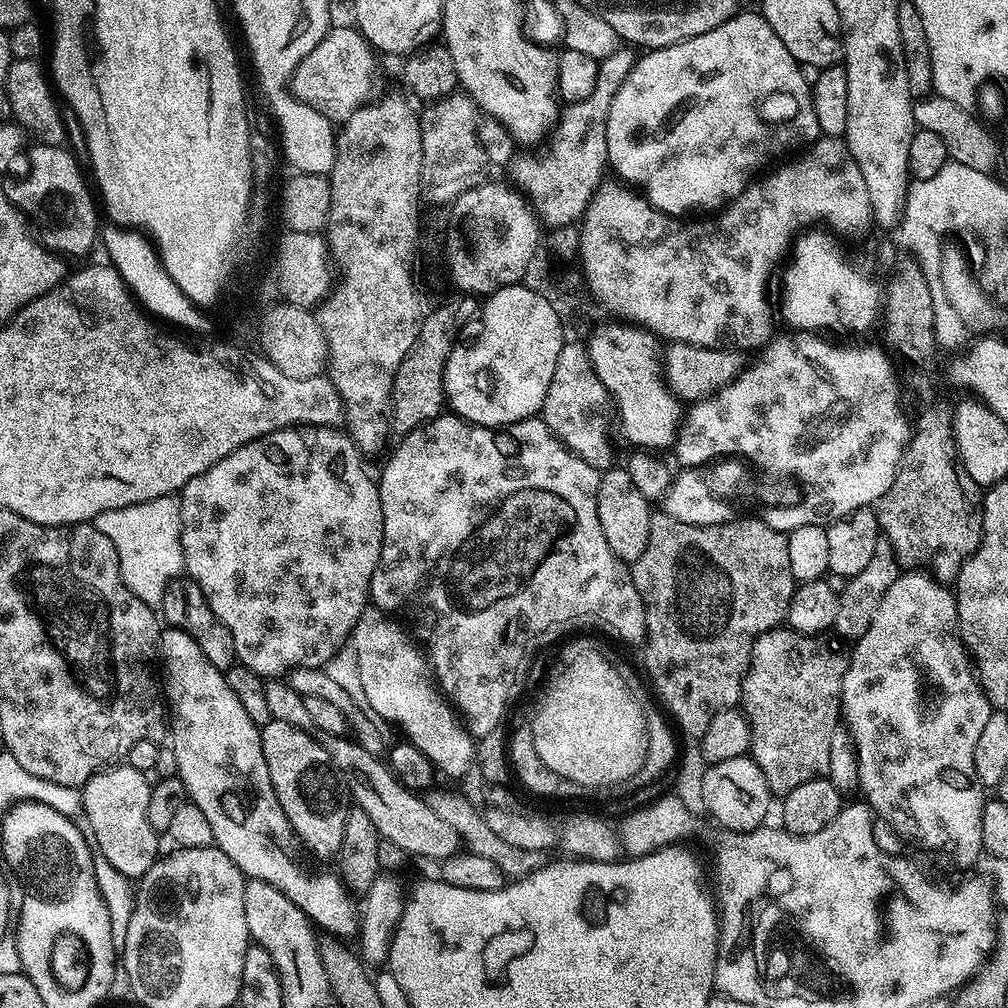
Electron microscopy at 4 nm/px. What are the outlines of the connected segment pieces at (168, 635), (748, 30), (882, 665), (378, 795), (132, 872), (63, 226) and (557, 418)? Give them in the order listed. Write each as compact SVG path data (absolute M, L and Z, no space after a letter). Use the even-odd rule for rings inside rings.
M171 626L165 627L160 633L158 656L162 661L166 700L170 705L170 746L174 750L174 758L178 758L176 775L186 786L189 801L196 804L202 814L206 814L206 822L210 822L212 827L215 847L222 849L226 858L230 858L230 862L234 862L234 866L238 866L247 879L261 880L274 886L274 890L282 890L282 894L286 894L286 898L290 898L290 902L294 902L294 906L298 906L298 910L302 910L313 925L324 928L322 930L325 933L337 938L348 938L351 932L353 935L358 928L358 914L355 905L350 904L350 893L344 887L344 881L336 874L307 876L284 845L288 836L290 840L293 835L292 826L270 782L270 770L262 754L260 728L250 714L242 710L242 702L238 702L238 694L230 690L227 675L215 668L206 654L202 654L202 646L198 646L190 634Z
M759 11L743 12L733 16L731 20L722 22L722 26L714 26L714 30L706 30L706 34L698 34L694 38L671 44L665 48L645 51L641 55L644 57L641 60L639 57L633 63L626 82L622 82L622 86L618 86L618 94L614 94L614 102L610 102L610 114L606 122L606 146L608 147L608 162L611 171L618 172L621 175L619 177L629 185L638 186L643 196L667 216L684 218L689 215L687 212L712 214L723 209L725 205L743 194L744 189L761 171L759 168L763 164L771 165L773 163L771 160L775 156L780 156L783 152L798 147L799 144L801 146L810 145L820 139L822 135L818 126L818 118L814 115L810 80L802 71L802 65L792 57L790 50L786 50L782 38L778 38L778 34L774 34L770 22L766 22Z
M920 570L905 571L896 579L894 586L890 586L890 590L886 590L886 598L882 598L881 604L878 605L878 611L874 614L874 622L870 622L870 630L866 630L866 634L862 634L862 638L855 641L854 647L851 649L846 678L842 682L840 706L843 723L852 736L852 745L856 747L860 792L868 807L879 819L881 816L902 839L909 840L910 843L917 844L920 848L929 848L932 852L944 848L946 855L956 859L958 867L970 867L984 852L982 810L986 799L986 789L974 770L974 745L982 735L982 729L986 726L986 718L990 718L994 709L985 698L984 691L976 680L970 657L964 643L960 640L956 598L951 587L945 586L941 581Z
M268 678L264 680L266 690L266 703L270 705L270 714L273 720L286 722L286 726L294 726L303 732L310 732L312 737L320 743L330 754L332 764L337 773L342 777L347 791L352 791L351 799L355 805L370 816L375 829L381 839L395 845L396 848L407 855L426 856L439 862L453 853L459 851L459 836L452 830L434 810L430 809L427 801L413 789L405 788L396 779L395 772L387 763L383 764L380 756L375 756L366 751L361 744L347 735L331 736L314 726L310 714L306 711L304 697L292 689L291 683L284 678ZM349 788L349 789L348 789ZM420 796L420 797L418 797ZM356 799L356 800L354 800Z
M109 766L84 783L82 803L90 826L98 837L98 850L106 854L110 866L129 878L139 878L155 864L161 851L161 837L150 826L146 819L146 806L150 806L152 784L145 773L127 766Z
M39 142L31 146L33 148L28 152L28 173L13 188L7 189L10 202L16 205L21 213L30 217L35 235L48 251L64 258L84 256L91 250L92 243L96 244L98 240L97 201L94 196L92 201L88 184L84 181L75 158L67 152L67 147Z
M565 342L562 346L554 366L554 378L550 378L550 390L546 390L542 418L548 423L549 430L575 456L582 457L597 470L613 467L612 436L608 433L608 423L612 418L614 420L614 404L609 388L600 380L583 343Z

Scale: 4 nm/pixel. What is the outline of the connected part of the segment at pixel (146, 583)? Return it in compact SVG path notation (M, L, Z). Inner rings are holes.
M175 495L154 498L150 502L138 502L134 506L122 506L118 510L106 510L94 521L96 528L114 542L118 554L118 566L122 582L142 602L154 610L164 602L168 583L184 572L184 555L180 541L180 501Z

